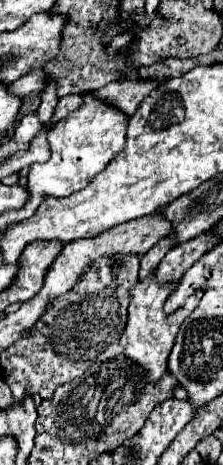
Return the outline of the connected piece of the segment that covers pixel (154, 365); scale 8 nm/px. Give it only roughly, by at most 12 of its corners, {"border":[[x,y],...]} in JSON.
{"border":[[151,272],[131,292],[125,356],[157,382],[179,326],[199,304],[165,316],[173,284]]}

